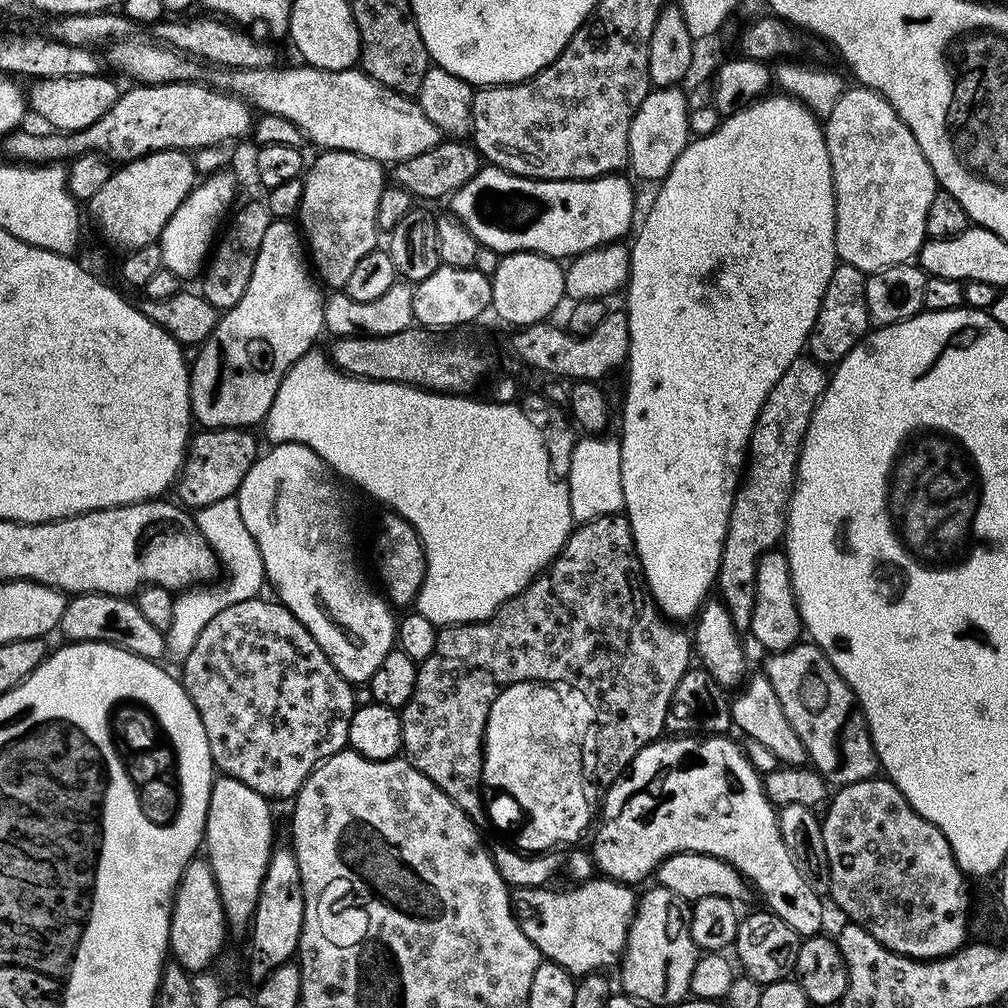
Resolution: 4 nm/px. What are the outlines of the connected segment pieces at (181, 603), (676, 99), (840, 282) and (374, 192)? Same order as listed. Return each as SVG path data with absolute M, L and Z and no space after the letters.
M235 496L222 498L222 502L210 502L210 506L205 508L195 509L194 519L198 530L214 550L223 575L224 572L228 575L228 580L221 579L211 586L196 586L191 590L181 591L176 596L174 622L170 622L167 632L164 633L164 651L169 661L172 659L183 662L188 657L190 650L194 650L194 642L198 642L198 634L202 634L206 622L210 622L214 614L226 610L226 606L257 599L263 593L260 591L266 588L262 554L258 554L258 546L254 538L250 538L246 522L242 522Z
M653 87L649 91L648 97L642 102L642 106L638 106L634 114L634 122L630 122L628 168L637 181L661 181L664 175L672 169L674 162L690 142L688 117L690 117L690 111L683 87Z
M837 263L834 274L830 274L830 282L826 286L826 294L822 294L818 306L818 318L814 318L814 326L808 335L807 355L819 364L835 366L839 364L859 340L864 339L870 331L868 311L866 310L866 282L868 276L858 270L858 266Z
M327 149L321 151L318 155L320 155L312 164L307 167L303 177L303 194L302 194L302 204L299 206L299 210L297 212L298 224L301 229L301 233L303 234L308 254L313 264L315 273L318 275L319 281L325 286L329 287L332 290L342 290L346 284L350 280L350 275L352 271L358 266L358 261L362 257L365 257L366 254L375 251L377 247L376 244L376 236L378 237L378 229L376 227L377 224L377 212L378 212L378 201L381 198L381 194L384 193L384 189L386 187L386 181L384 181L384 176L386 180L386 172L383 172L383 165L374 159L366 158L365 156L358 156L350 151L334 151L332 149Z

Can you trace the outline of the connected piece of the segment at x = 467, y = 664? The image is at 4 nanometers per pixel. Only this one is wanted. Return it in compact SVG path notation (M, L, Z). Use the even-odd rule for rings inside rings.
M627 515L603 516L585 524L576 524L568 535L564 549L552 559L543 573L516 596L511 596L495 614L475 624L454 624L439 629L434 654L419 661L414 694L410 694L410 702L406 702L400 712L403 755L419 772L426 774L434 786L441 788L473 822L480 822L485 816L492 824L502 823L508 812L508 798L514 800L527 816L515 820L516 829L512 832L511 843L518 852L542 854L542 846L546 846L546 800L558 802L558 798L550 798L552 794L546 798L546 786L540 786L542 780L534 776L536 770L530 770L536 764L530 766L530 760L510 760L510 754L504 754L504 742L498 742L498 738L492 740L492 730L486 726L486 716L490 716L496 702L506 698L506 694L512 694L512 700L516 696L516 706L522 706L522 692L520 698L518 694L510 692L510 688L522 684L526 684L526 692L530 688L532 692L544 692L544 702L548 706L550 702L558 704L564 700L564 712L568 712L568 720L572 720L572 766L574 770L586 770L584 743L588 740L588 731L598 724L595 718L586 718L586 714L601 714L605 721L612 720L611 775L620 776L638 751L653 740L661 739L670 698L693 663L694 645L689 633L680 628L683 627L662 615L648 591ZM548 640L556 640L556 648L548 648ZM562 668L576 672L576 680L588 680L584 688L588 688L588 696L596 696L596 705L600 710L594 710L578 688L564 680L556 680L556 676L568 676L568 672L560 672ZM480 788L497 792L497 796L489 798L485 812Z

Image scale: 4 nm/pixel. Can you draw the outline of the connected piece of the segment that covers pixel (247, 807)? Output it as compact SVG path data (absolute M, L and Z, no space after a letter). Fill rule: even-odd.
M221 775L212 785L210 806L204 818L204 844L206 858L222 894L224 913L232 926L247 925L251 921L258 892L262 890L262 878L266 878L266 866L274 847L272 812L268 807L265 797L229 776Z

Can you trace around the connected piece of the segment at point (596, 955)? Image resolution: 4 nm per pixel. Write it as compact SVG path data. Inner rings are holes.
M591 878L570 886L565 892L551 892L551 887L511 889L512 913L518 926L538 949L545 961L565 968L572 976L589 974L619 965L624 954L632 915L636 912L637 893L618 880Z

